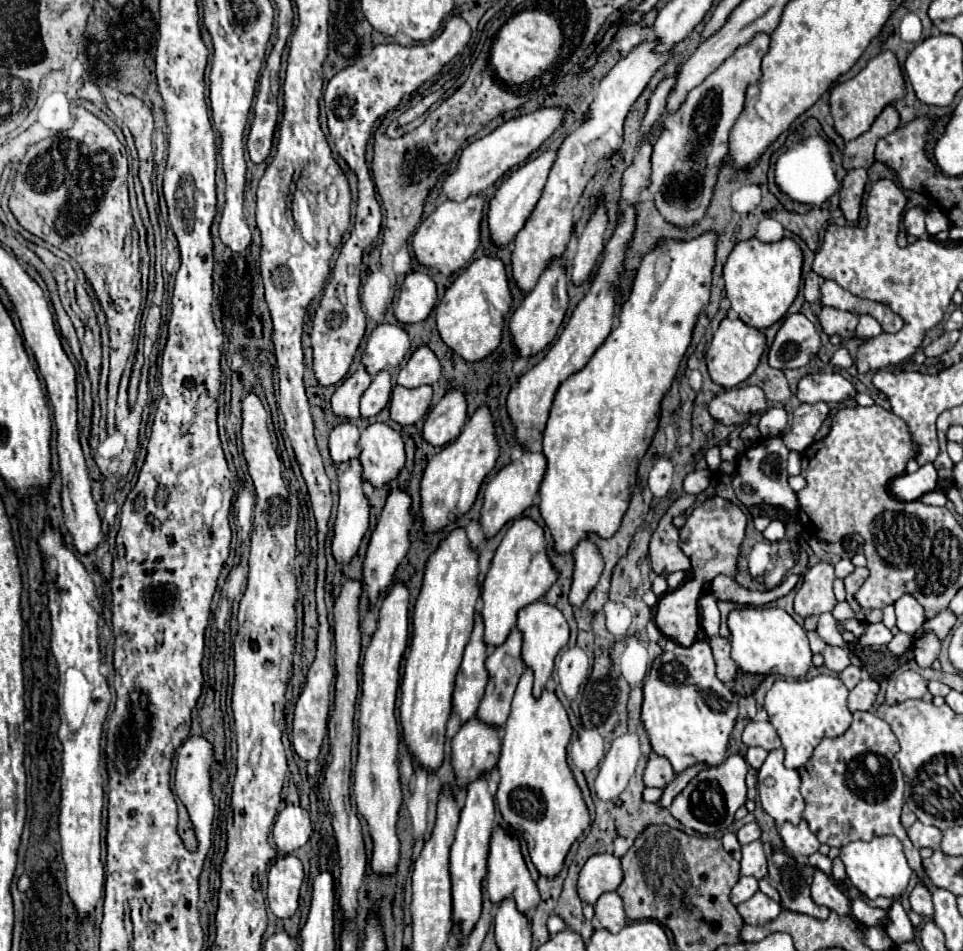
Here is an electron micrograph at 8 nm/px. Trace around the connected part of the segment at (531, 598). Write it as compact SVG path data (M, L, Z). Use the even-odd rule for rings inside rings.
M520 517L512 521L494 553L490 571L486 573L486 579L482 583L482 619L486 625L484 641L488 645L502 645L508 633L516 627L518 611L524 605L538 601L556 581L558 571L548 559L544 529L532 517Z

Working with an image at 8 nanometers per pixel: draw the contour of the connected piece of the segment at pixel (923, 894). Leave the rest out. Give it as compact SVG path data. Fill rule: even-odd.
M920 883L910 893L910 905L912 905L912 911L916 911L922 917L932 917L932 913L934 913L932 897L930 897L928 889L924 889L924 885L920 885Z

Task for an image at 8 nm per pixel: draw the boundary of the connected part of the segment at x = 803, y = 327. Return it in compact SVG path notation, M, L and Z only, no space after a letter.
M788 315L776 333L768 353L768 363L774 369L798 369L806 365L820 349L816 327L802 315Z

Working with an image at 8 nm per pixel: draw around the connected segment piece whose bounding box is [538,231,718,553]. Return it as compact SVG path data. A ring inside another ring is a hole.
M708 231L690 241L660 239L656 247L642 257L632 291L622 303L618 323L610 331L608 339L596 349L588 365L568 377L556 391L544 431L544 455L548 459L548 469L540 485L538 507L554 537L554 549L558 553L572 551L588 533L598 533L608 539L620 527L636 483L640 459L644 457L658 427L660 403L668 393L678 365L692 341L692 329L698 315L710 301L716 237L718 235L714 231Z

